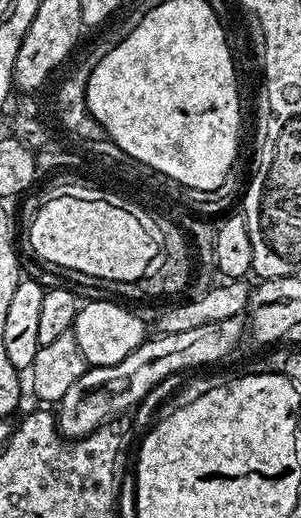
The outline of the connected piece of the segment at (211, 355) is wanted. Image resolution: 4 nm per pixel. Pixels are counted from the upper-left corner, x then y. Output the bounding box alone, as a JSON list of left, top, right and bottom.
[55,315,247,441]

